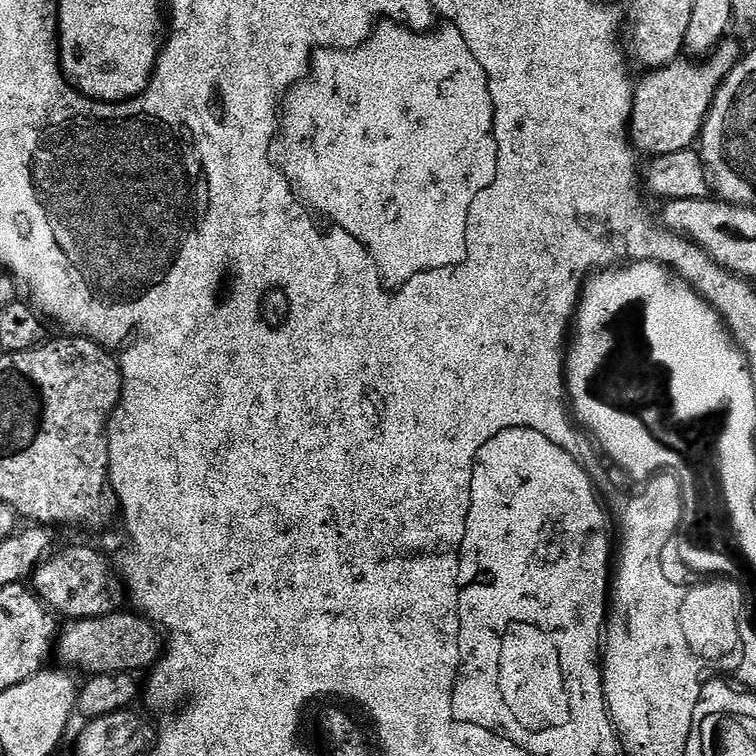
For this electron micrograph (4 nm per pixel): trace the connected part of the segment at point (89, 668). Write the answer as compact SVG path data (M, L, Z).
M113 610L107 616L95 616L85 620L68 620L59 629L58 639L54 644L54 656L61 660L63 667L68 670L81 668L87 674L110 672L113 674L136 674L139 668L151 669L162 655L162 636L155 624L143 615L132 612Z

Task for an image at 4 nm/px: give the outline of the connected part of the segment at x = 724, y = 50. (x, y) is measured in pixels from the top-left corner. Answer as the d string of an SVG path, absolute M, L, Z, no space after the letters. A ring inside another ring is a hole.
M725 38L706 58L677 58L660 68L653 68L647 73L644 81L635 85L636 93L632 99L632 118L630 121L630 135L632 143L641 153L648 152L649 157L662 154L674 154L678 150L686 150L693 147L699 141L700 131L704 129L704 123L708 117L710 106L716 97L716 91L734 70L734 66L741 58L741 41L736 38Z

